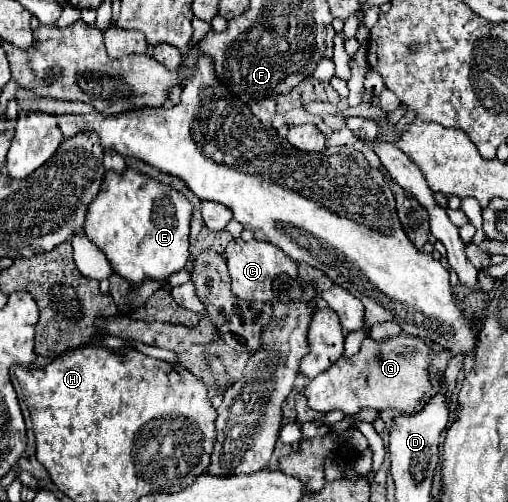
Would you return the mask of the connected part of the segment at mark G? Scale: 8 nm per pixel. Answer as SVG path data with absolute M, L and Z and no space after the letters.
M392 337L384 341L364 339L360 351L354 357L340 357L330 369L306 383L304 395L308 399L308 407L318 413L340 409L346 415L356 415L366 407L376 411L416 411L424 403L424 395L432 393L426 371L430 359L430 349L416 337Z

